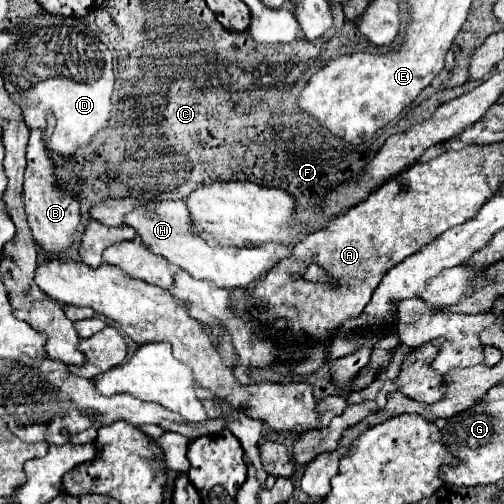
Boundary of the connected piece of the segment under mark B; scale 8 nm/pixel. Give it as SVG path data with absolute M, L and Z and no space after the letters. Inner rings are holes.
M49 112L47 116L47 128L43 130L31 130L29 146L27 146L27 168L25 168L25 182L23 182L23 202L25 202L25 214L27 222L33 230L33 238L43 244L47 252L53 256L59 256L61 250L65 250L71 244L73 232L79 226L79 202L73 194L63 192L57 186L55 176L55 162L49 156L49 150L45 146L45 140L51 136L55 126L55 118Z

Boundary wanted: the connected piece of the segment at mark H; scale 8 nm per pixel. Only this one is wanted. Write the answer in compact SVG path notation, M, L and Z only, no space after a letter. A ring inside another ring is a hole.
M159 200L147 204L141 202L135 210L131 210L125 216L125 224L135 228L137 236L151 252L167 258L173 266L187 270L193 278L211 280L221 288L239 288L247 286L255 278L261 278L265 274L267 256L273 256L273 244L243 246L243 248L209 246L209 242L203 240L203 236L193 232L193 224L189 224L189 214L185 212L183 202L171 202L171 200Z

